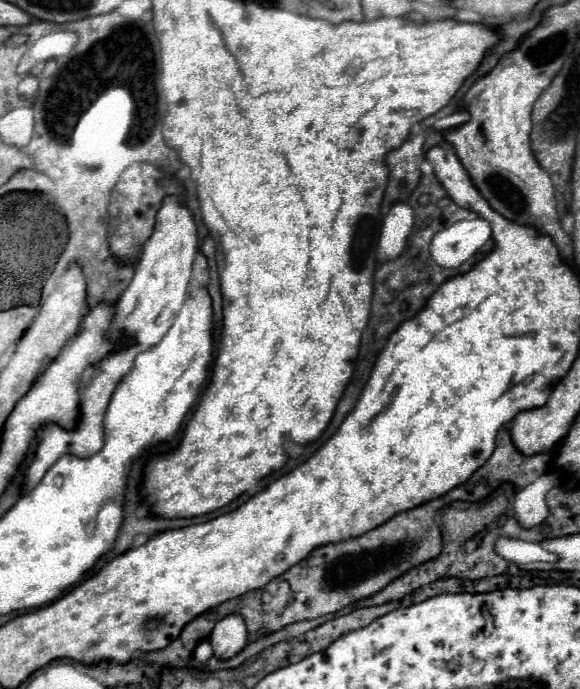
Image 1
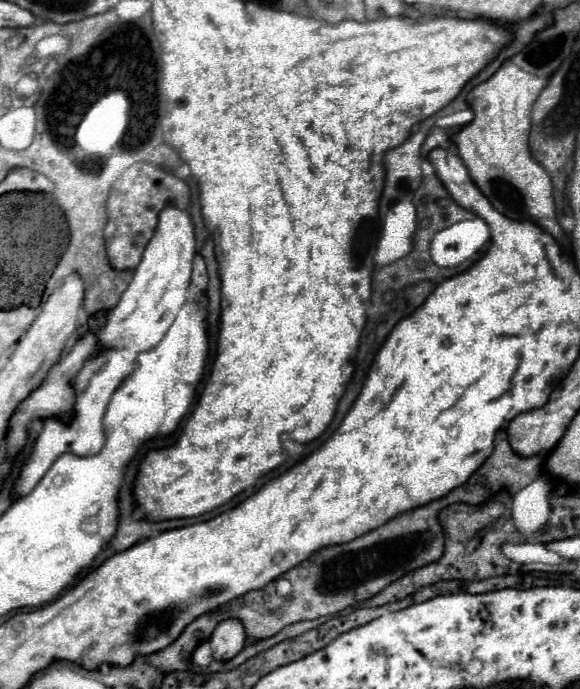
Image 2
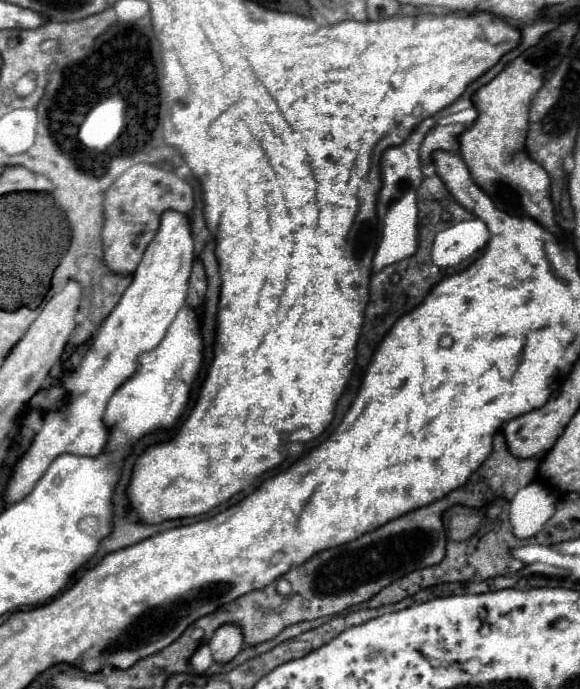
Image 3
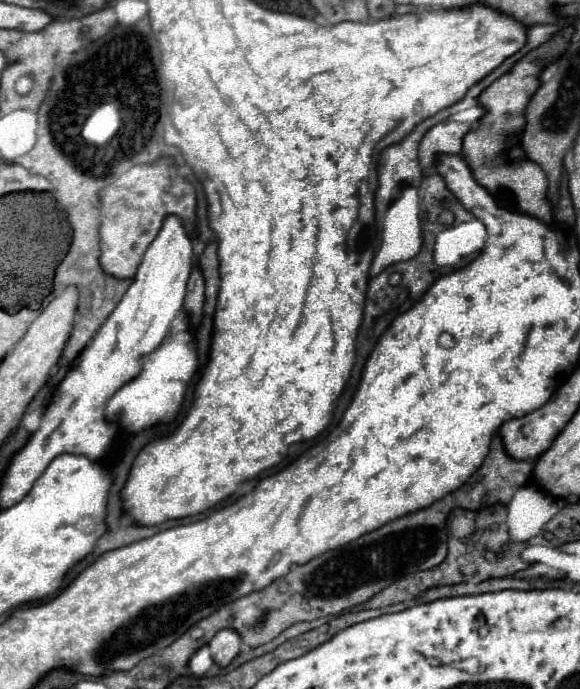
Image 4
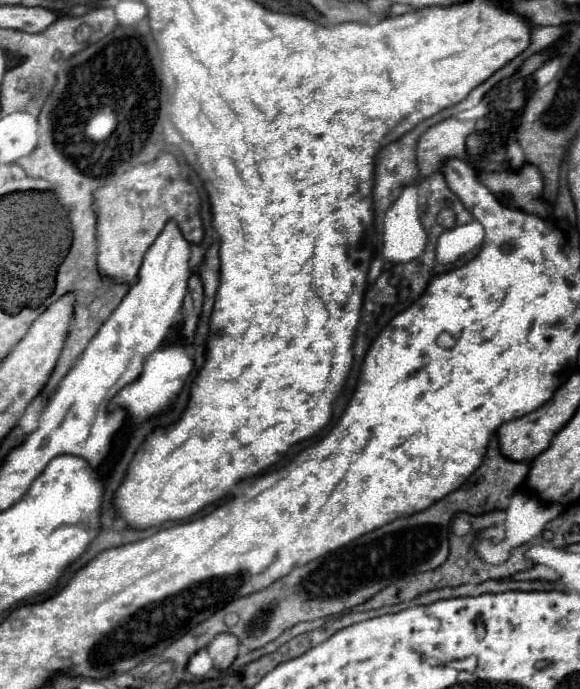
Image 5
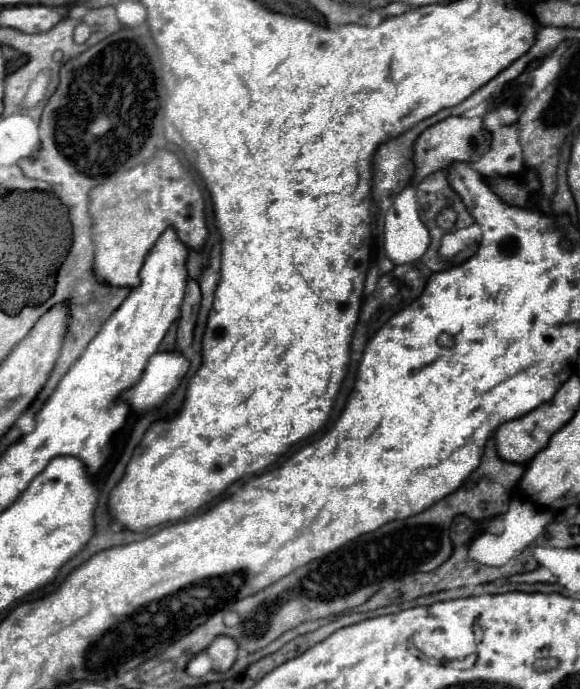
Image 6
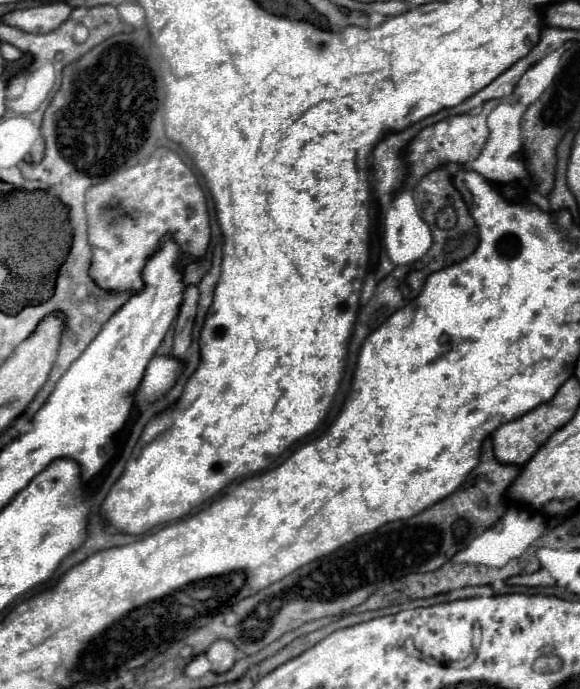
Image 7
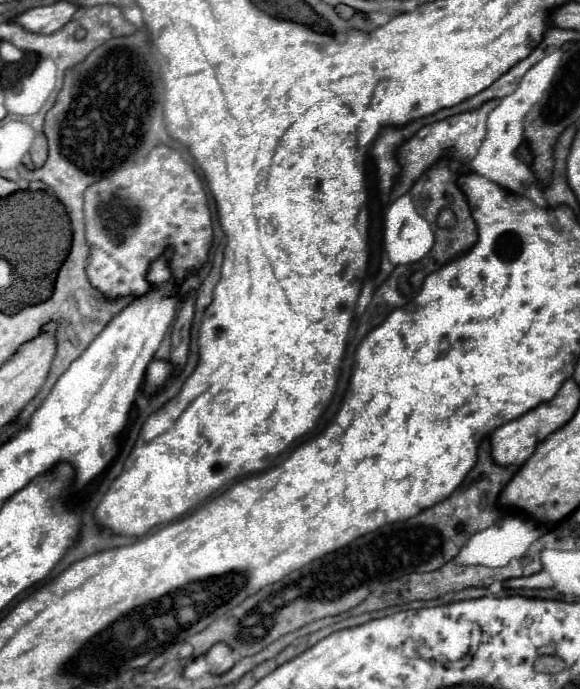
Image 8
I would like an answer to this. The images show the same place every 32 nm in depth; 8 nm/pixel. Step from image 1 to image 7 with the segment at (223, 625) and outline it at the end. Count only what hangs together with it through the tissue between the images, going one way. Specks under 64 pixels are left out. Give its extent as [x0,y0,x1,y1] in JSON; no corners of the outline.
[206,640,238,672]

